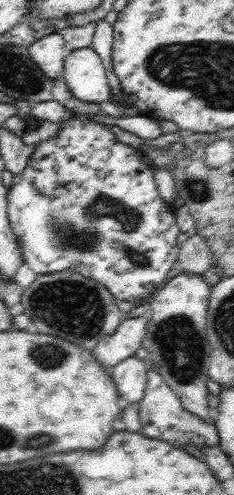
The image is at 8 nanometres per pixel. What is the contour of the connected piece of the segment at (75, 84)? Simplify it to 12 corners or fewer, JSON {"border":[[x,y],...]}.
{"border":[[92,45],[68,51],[62,77],[79,99],[110,100]]}

